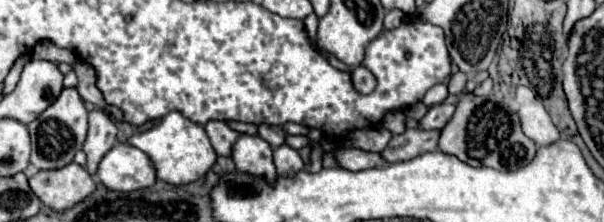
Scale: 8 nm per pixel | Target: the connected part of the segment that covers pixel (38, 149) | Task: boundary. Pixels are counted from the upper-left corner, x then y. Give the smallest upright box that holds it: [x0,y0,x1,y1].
[28,87,88,169]

